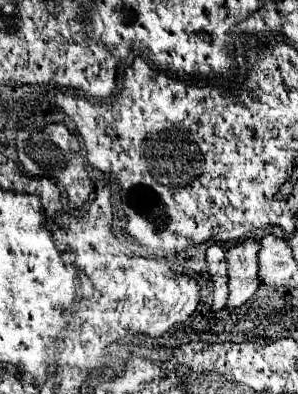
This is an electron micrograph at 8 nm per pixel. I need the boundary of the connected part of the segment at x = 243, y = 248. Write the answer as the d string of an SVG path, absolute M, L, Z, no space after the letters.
M245 240L241 244L231 246L225 252L225 260L229 264L229 300L227 306L245 304L255 290L261 286L259 278L259 252L261 240Z

